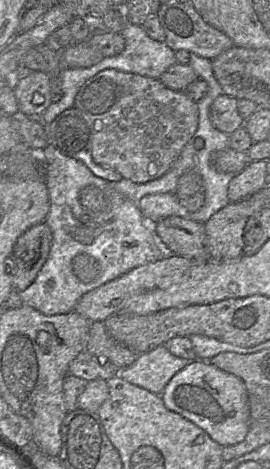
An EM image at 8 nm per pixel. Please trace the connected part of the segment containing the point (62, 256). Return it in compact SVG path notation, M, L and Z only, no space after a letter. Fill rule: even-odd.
M190 53L189 65L196 72L198 78L203 79L208 84L208 91L197 102L199 118L196 132L183 147L173 166L161 177L146 183L134 183L125 178L118 182L109 182L95 176L83 162L64 155L52 144L48 144L39 154L39 165L48 189L50 203L45 222L52 232L52 242L48 258L35 280L25 290L19 291L24 304L45 315L64 314L74 311L80 298L89 291L120 277L136 267L155 262L167 254L172 254L165 250L154 231L153 225L158 221L169 216L179 216L205 223L213 214L230 203L228 185L236 174L217 172L211 163L211 156L214 152L229 147L229 135L216 129L209 117L210 106L222 94L222 89L214 76L210 59ZM188 171L195 171L201 175L205 185L204 205L196 212L189 212L183 207L176 195L178 179Z

